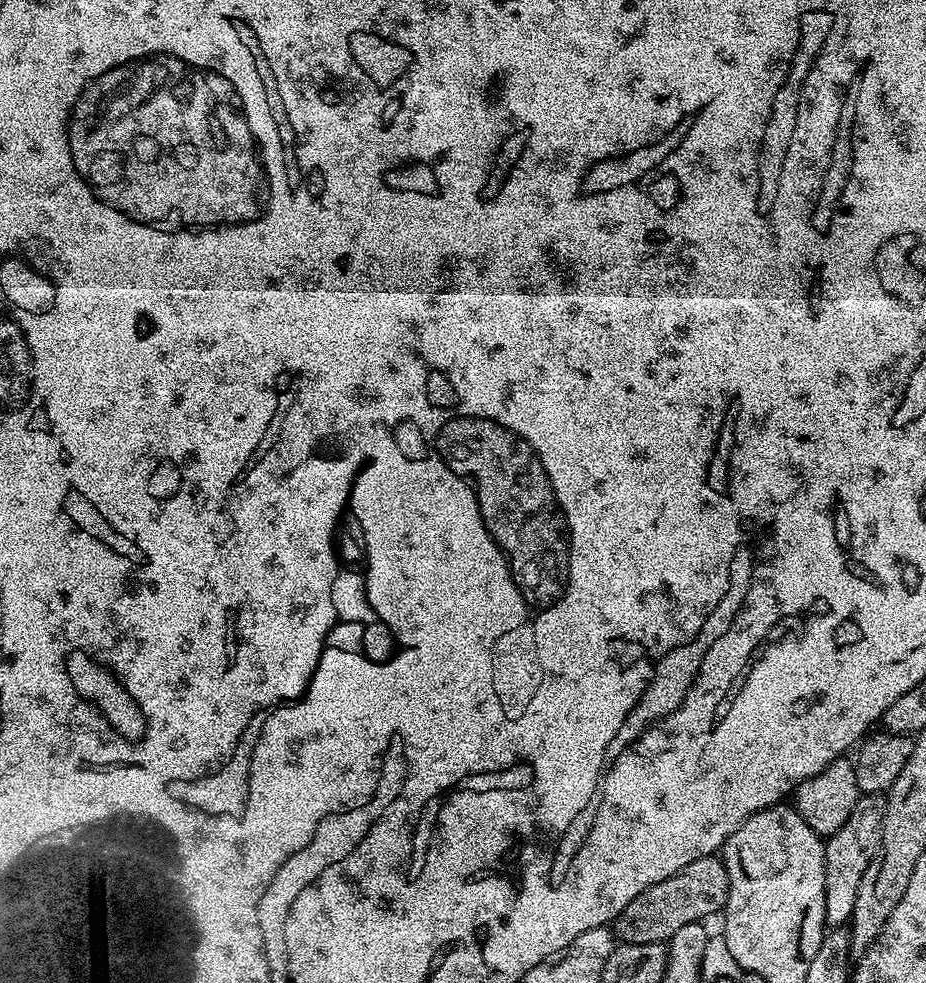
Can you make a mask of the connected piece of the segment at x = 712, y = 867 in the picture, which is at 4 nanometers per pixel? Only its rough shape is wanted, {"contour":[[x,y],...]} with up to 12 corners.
{"contour":[[698,858],[613,920],[626,944],[667,943],[723,909],[729,875]]}

